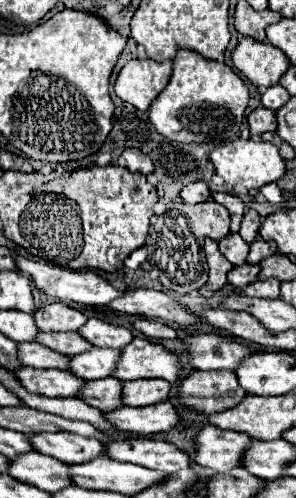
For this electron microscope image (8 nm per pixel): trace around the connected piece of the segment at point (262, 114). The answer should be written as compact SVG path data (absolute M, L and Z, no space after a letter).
M255 108L249 116L247 116L247 122L249 122L249 130L251 134L263 134L263 132L275 132L277 130L277 116L275 112L271 112L269 108Z

